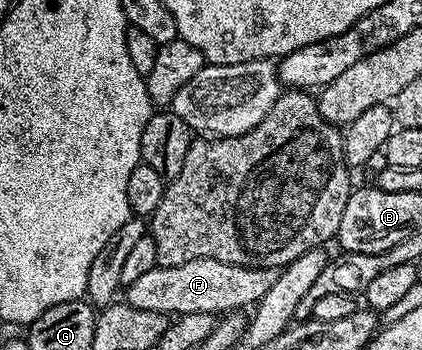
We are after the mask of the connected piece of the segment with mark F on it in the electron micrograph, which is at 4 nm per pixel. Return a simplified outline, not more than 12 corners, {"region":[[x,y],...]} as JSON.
{"region":[[190,259],[146,271],[127,304],[169,315],[244,311],[281,270]]}

